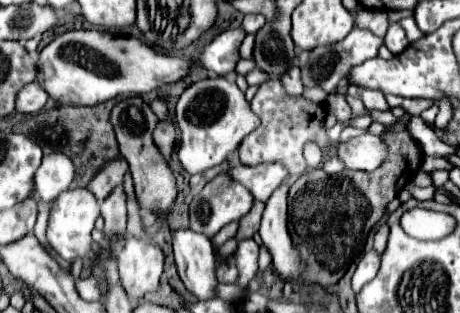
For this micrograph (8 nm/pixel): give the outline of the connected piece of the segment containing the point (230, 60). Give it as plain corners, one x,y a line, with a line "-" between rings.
234,28
234,30
226,30
222,34
218,34
208,46
206,50
200,54
200,62
204,68
226,76
230,72
234,72
236,62
240,60
240,44
244,40
246,32
242,28

